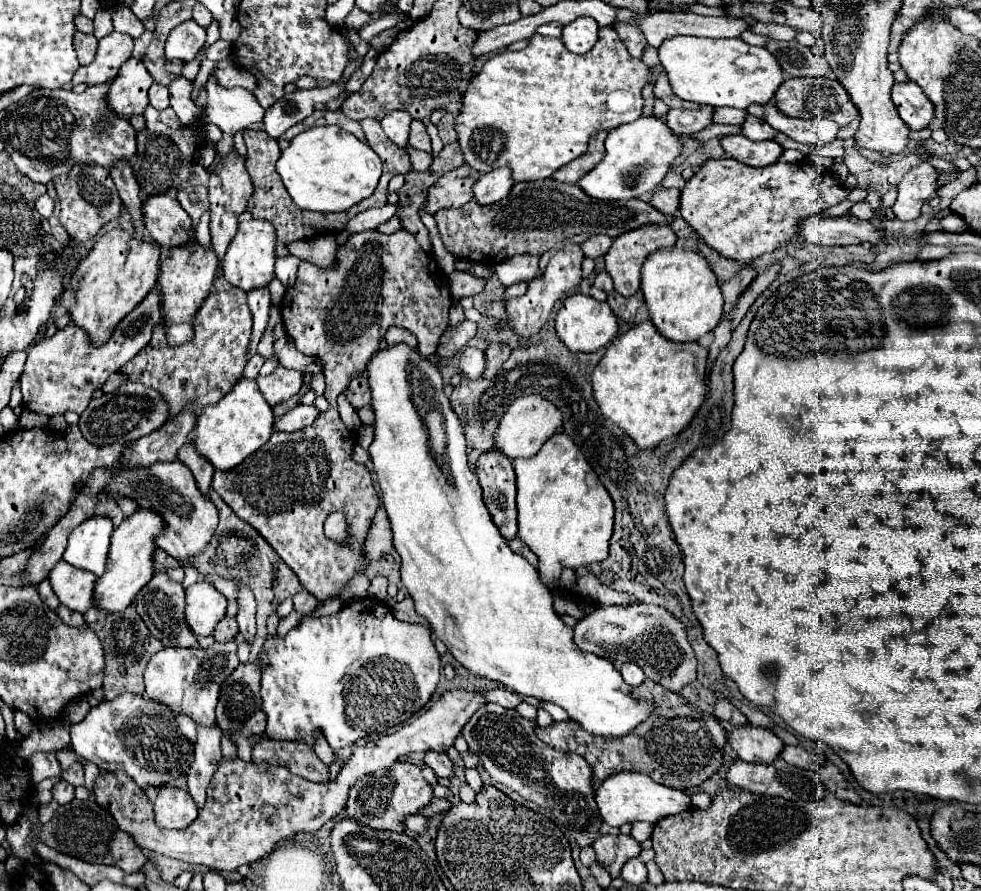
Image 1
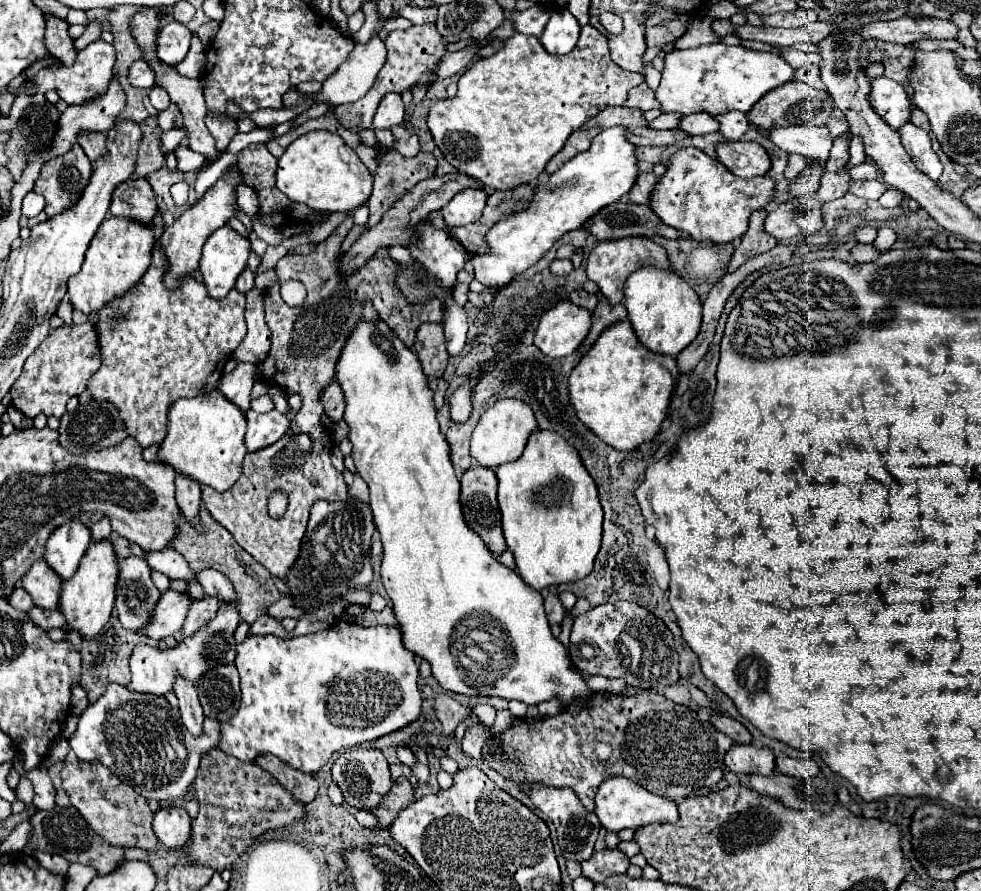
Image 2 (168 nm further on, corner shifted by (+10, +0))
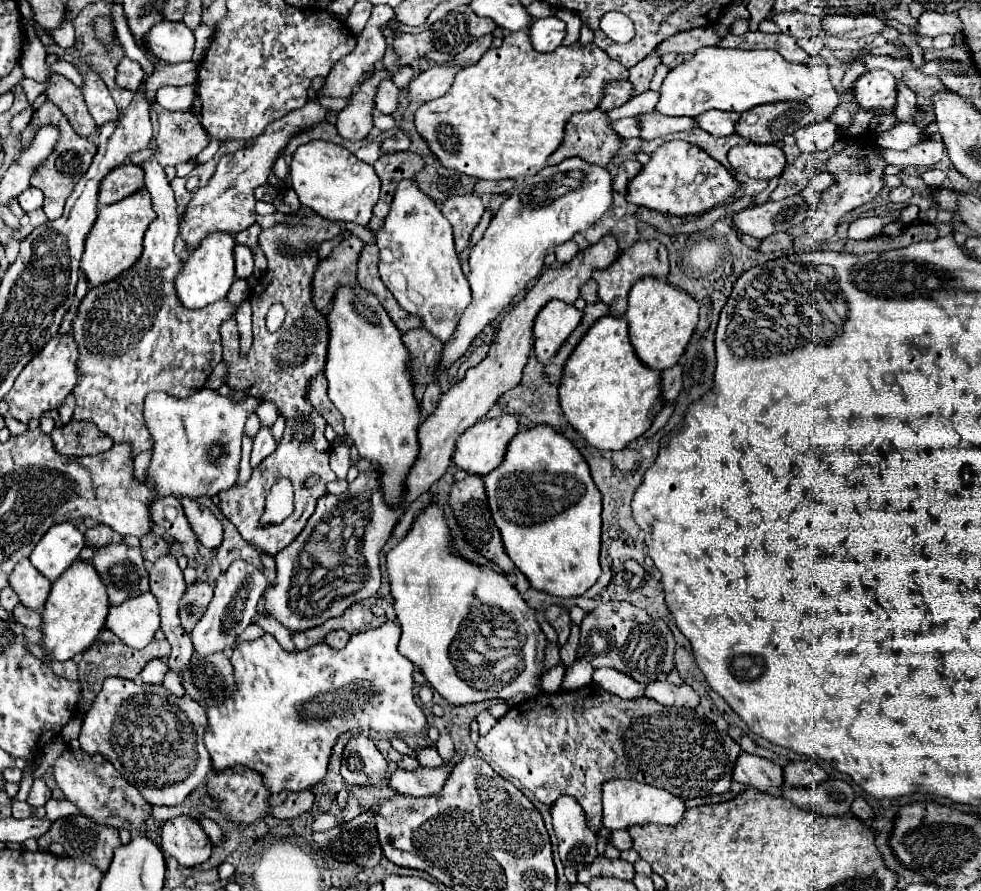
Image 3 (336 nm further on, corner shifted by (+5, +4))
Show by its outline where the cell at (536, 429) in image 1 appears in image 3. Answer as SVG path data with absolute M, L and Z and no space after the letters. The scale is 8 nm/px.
M503 413L499 417L493 419L485 419L475 423L471 429L467 429L463 433L463 437L457 439L457 447L453 453L453 461L457 467L469 471L469 473L479 473L479 475L487 475L489 471L497 469L497 465L501 465L501 459L505 459L505 449L509 445L509 441L517 435L519 431L519 415L517 413Z

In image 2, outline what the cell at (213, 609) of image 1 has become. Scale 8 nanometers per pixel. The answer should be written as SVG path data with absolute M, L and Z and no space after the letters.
M168 589L166 593L162 593L160 601L156 603L150 623L142 629L142 635L156 639L156 641L168 635L180 635L190 603L192 599L186 597L184 593Z

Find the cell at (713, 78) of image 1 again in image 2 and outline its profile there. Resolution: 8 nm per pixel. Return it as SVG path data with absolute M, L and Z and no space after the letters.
M712 43L686 51L670 51L666 55L662 81L656 89L656 101L660 103L662 113L720 115L732 109L748 113L762 95L788 81L794 81L794 71L776 53Z

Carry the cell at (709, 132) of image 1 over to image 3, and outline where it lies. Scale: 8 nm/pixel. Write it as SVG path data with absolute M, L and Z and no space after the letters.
M593 109L587 113L575 113L565 127L565 139L561 147L549 157L549 165L557 165L569 157L583 157L589 163L607 165L611 157L621 149L623 139L613 133L607 111Z

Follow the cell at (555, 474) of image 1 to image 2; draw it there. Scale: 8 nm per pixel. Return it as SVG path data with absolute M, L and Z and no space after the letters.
M536 431L536 433L530 435L524 453L522 453L516 461L506 463L506 465L502 465L502 467L496 469L496 479L498 479L498 505L500 505L500 513L502 513L502 531L504 531L506 545L508 545L508 549L512 551L514 559L516 559L518 575L520 575L530 587L534 587L536 591L542 591L544 587L550 587L550 585L564 585L564 583L572 583L572 581L584 579L584 577L592 571L594 557L596 557L596 553L598 553L598 549L600 549L600 537L602 537L602 507L600 507L600 501L598 501L596 483L592 481L592 477L590 477L588 471L584 469L578 451L576 451L572 445L568 445L560 435L556 435L556 433L552 433L552 431Z

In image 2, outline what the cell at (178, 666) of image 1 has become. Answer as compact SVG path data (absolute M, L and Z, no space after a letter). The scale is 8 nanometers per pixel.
M238 601L220 603L214 619L210 619L208 625L204 625L200 629L200 633L194 633L190 637L182 637L178 647L160 651L158 647L150 647L144 643L136 645L136 649L130 657L130 671L132 671L130 689L138 691L138 693L166 695L168 691L172 691L172 681L176 677L184 677L184 679L190 679L194 683L208 669L212 669L216 665L224 665L224 663L234 663L234 649L236 649L234 631L238 627L238 623L240 623Z

